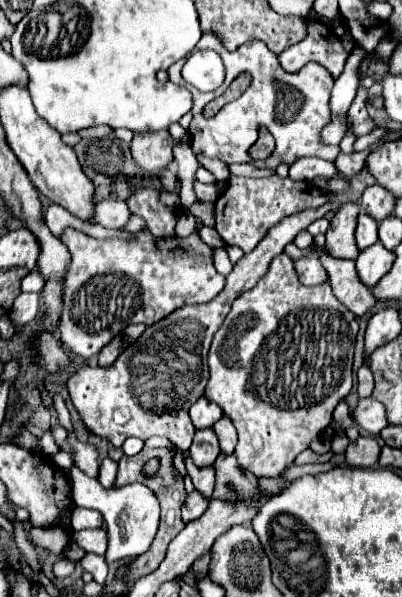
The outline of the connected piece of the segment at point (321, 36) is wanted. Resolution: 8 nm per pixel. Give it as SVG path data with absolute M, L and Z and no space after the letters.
M307 21L307 37L281 53L279 63L285 71L295 73L303 65L315 61L337 79L345 67L347 57L349 53L345 51L341 39L335 35L331 25L321 21Z

